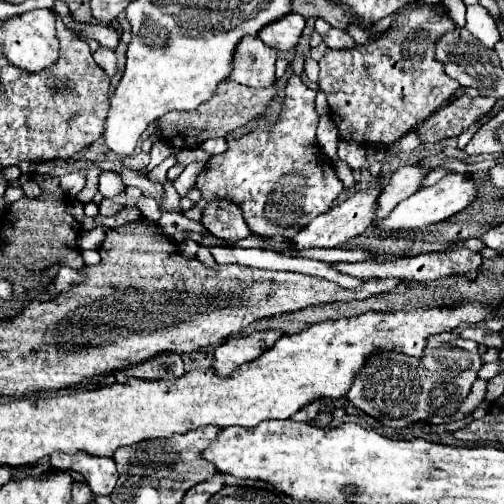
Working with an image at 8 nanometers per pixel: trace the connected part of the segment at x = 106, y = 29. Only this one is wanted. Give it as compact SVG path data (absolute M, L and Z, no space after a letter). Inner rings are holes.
M78 24L78 26L88 38L96 40L100 46L110 48L110 50L118 46L118 32L112 30L110 26L102 26L102 24Z

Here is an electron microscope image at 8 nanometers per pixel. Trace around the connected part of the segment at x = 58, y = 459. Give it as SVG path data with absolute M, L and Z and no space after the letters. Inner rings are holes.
M62 452L50 454L50 464L52 468L58 470L74 470L84 476L86 484L94 492L94 496L108 496L118 480L116 464L112 458L100 458L100 456L68 456Z

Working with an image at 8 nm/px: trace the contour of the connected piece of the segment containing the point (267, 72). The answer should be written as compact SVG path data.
M246 36L240 42L240 48L236 50L236 68L230 80L244 86L254 86L254 88L272 86L276 82L274 78L276 58L278 58L278 52L274 48L268 48L260 38Z

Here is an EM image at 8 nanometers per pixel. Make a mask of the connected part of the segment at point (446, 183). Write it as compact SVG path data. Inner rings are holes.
M446 174L442 180L438 180L434 186L422 188L416 194L412 194L410 198L402 200L388 218L380 220L376 224L378 230L386 230L386 232L396 232L396 230L408 230L408 228L422 228L422 226L430 226L436 224L440 220L446 220L458 212L462 212L464 208L468 208L478 196L478 186L476 182L468 176L468 174Z

